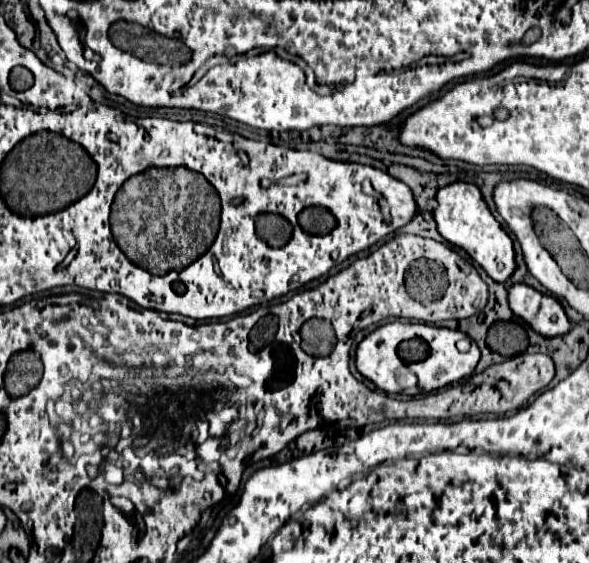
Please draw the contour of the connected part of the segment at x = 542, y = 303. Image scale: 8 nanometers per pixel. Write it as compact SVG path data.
M515 283L509 289L511 311L527 321L535 333L543 337L559 337L569 333L571 323L555 297L543 295L529 285Z

